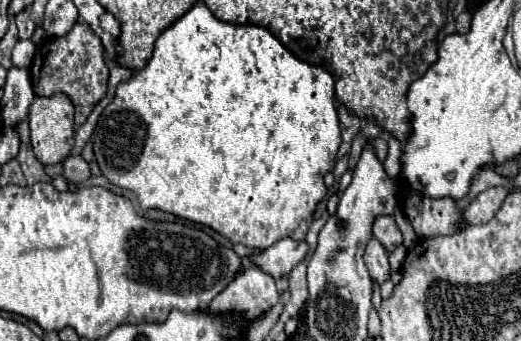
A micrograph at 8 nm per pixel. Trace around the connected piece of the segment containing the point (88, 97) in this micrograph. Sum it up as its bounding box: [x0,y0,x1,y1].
[31,22,109,126]

